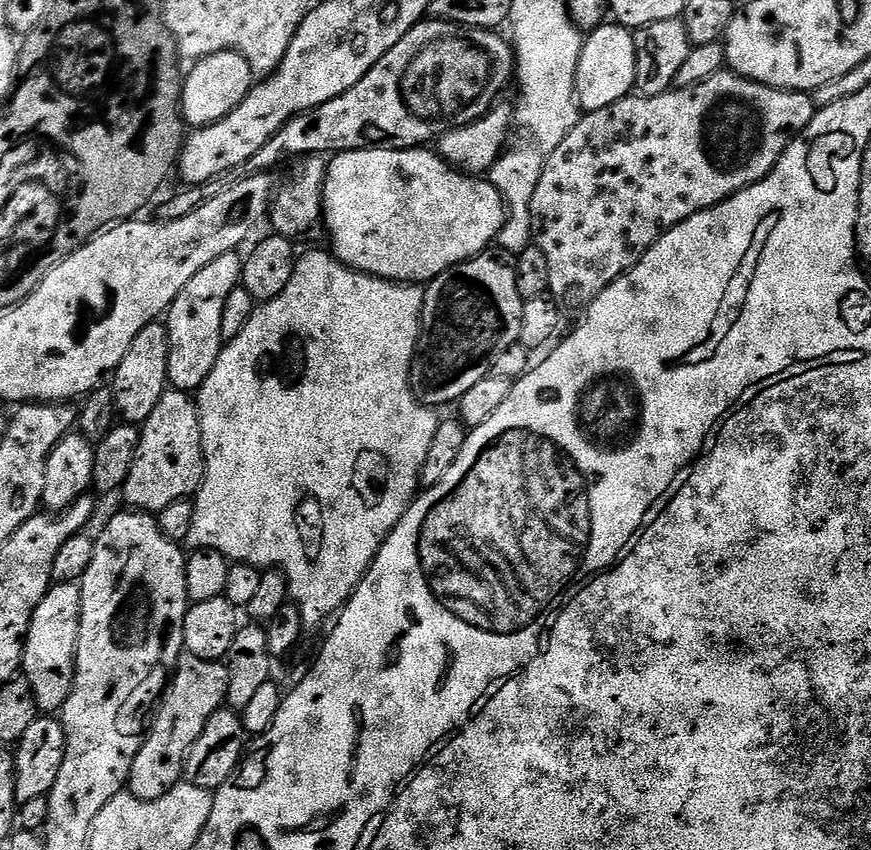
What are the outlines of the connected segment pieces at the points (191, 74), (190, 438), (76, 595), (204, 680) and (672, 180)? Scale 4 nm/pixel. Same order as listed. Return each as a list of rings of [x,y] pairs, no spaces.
[[[215,52],[195,61],[182,80],[180,107],[182,116],[193,129],[205,128],[208,124],[226,118],[246,97],[254,86],[254,73],[250,62],[241,52]]]
[[[165,391],[154,414],[140,428],[140,445],[122,489],[129,509],[159,514],[166,506],[195,497],[204,478],[204,451],[200,437],[200,412],[187,392]]]
[[[56,582],[38,602],[24,642],[22,675],[28,679],[41,713],[56,714],[68,701],[76,677],[76,643],[80,629],[80,586],[76,582]]]
[[[190,655],[183,659],[171,673],[170,683],[162,693],[160,713],[153,724],[151,721],[144,745],[138,750],[128,775],[127,791],[140,800],[162,798],[175,784],[181,783],[188,751],[194,746],[198,734],[206,730],[206,722],[210,722],[219,708],[225,707],[228,699],[228,670],[221,661]]]
[[[725,70],[713,74],[711,78],[706,78],[706,82],[698,82],[694,86],[673,87],[657,96],[629,94],[602,110],[594,110],[581,115],[578,126],[574,126],[574,130],[570,130],[570,134],[566,134],[562,146],[558,146],[558,150],[549,154],[542,170],[542,178],[538,178],[538,190],[534,190],[532,238],[535,247],[540,248],[542,254],[546,254],[546,262],[550,262],[548,292],[551,299],[565,309],[587,309],[588,305],[593,304],[599,298],[602,290],[606,290],[620,276],[626,275],[669,228],[681,224],[683,220],[702,210],[722,203],[723,200],[728,200],[744,188],[754,186],[762,178],[766,178],[772,167],[778,162],[778,158],[783,154],[784,149],[795,136],[799,136],[802,130],[806,130],[806,126],[817,111],[811,95],[807,92],[791,92],[789,88],[771,88],[765,84],[747,80],[737,72]]]

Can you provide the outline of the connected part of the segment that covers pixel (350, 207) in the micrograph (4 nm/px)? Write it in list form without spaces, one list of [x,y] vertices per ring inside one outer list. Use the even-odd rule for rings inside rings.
[[[369,146],[359,148],[353,152],[342,152],[331,157],[328,164],[328,173],[324,179],[324,219],[323,227],[328,227],[332,235],[331,251],[336,259],[347,264],[356,272],[365,272],[371,276],[377,276],[383,280],[395,280],[397,284],[427,285],[438,274],[450,270],[467,260],[473,260],[475,256],[487,253],[491,244],[497,243],[500,231],[505,220],[508,219],[508,210],[504,203],[504,196],[487,178],[481,178],[476,174],[469,174],[451,167],[443,156],[435,151],[427,152],[427,147],[419,148],[389,148],[387,146]]]

